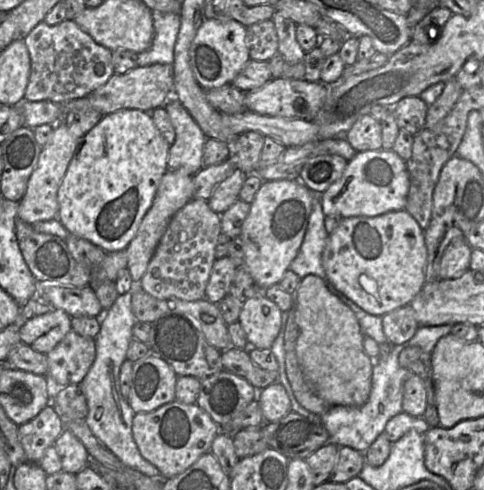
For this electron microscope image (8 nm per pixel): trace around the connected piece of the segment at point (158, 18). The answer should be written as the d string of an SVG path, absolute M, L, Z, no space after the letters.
M152 11L154 38L151 47L138 54L137 64L140 67L152 64L173 65L174 48L180 29L180 15Z

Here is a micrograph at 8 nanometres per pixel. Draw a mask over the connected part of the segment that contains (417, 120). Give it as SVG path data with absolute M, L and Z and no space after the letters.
M418 96L404 97L392 107L400 129L416 135L425 126L428 105Z

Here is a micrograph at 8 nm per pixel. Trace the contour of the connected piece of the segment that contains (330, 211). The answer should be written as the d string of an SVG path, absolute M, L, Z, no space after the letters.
M392 150L357 152L348 161L340 179L320 194L325 216L376 217L382 214L405 210L410 187L409 173L404 161Z

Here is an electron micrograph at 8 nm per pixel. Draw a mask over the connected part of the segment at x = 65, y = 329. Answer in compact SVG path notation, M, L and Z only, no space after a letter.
M61 309L34 316L20 326L21 342L47 354L72 330L71 321L72 317Z

